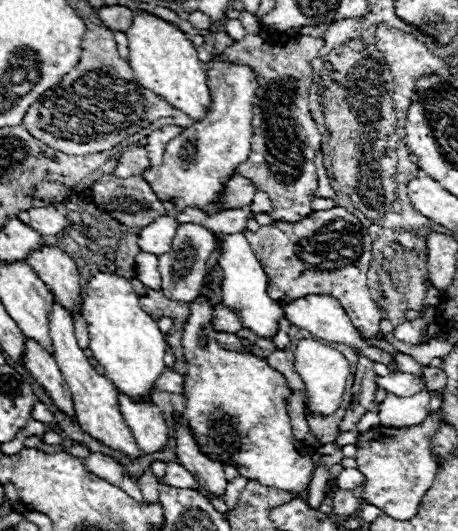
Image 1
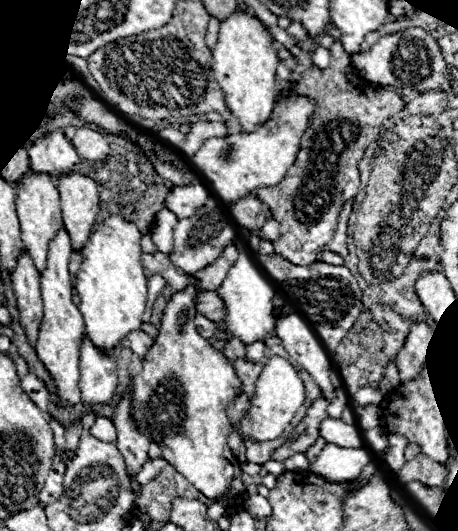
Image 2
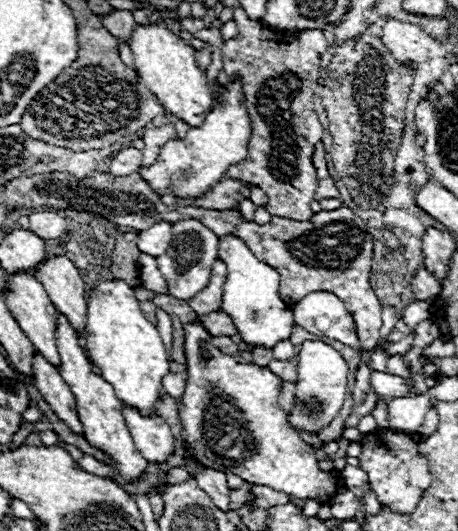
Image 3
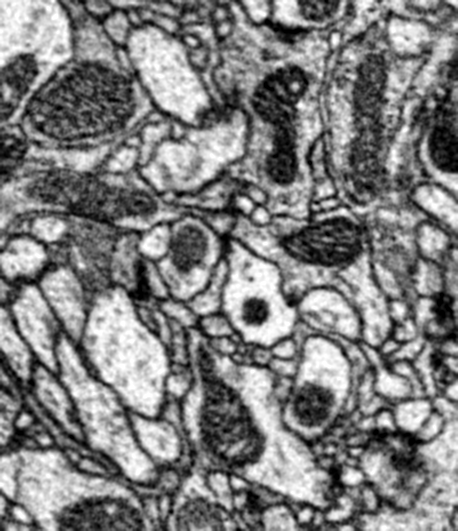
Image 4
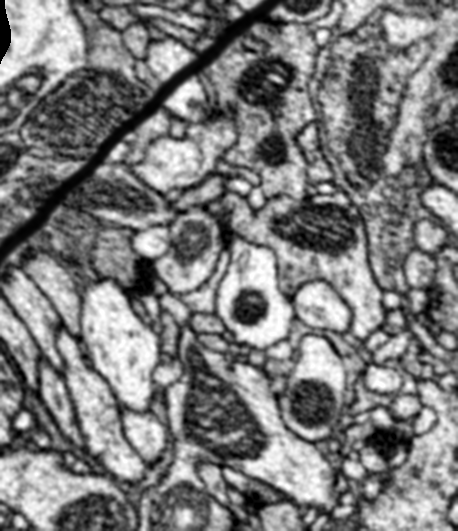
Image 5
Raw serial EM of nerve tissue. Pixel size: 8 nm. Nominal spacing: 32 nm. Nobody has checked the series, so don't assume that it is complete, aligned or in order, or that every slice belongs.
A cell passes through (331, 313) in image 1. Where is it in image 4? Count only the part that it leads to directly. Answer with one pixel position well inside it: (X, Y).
(328, 311)

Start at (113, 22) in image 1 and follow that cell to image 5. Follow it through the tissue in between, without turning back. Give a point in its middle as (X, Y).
(138, 39)

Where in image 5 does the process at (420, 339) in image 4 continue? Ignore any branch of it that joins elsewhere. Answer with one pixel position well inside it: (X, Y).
(398, 345)

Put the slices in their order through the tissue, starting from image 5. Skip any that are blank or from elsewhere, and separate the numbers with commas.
5, 4, 3, 2, 1

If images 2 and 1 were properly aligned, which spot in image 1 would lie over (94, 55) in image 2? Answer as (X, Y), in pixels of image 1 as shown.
(26, 117)

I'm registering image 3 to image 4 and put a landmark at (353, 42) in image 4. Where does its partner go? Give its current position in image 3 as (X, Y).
(350, 42)

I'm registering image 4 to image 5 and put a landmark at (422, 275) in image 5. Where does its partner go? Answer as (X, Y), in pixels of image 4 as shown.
(429, 280)

